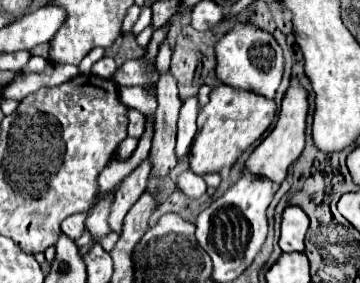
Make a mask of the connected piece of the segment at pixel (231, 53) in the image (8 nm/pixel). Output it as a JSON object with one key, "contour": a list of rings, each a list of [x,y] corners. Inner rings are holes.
{"contour":[[[234,26],[218,44],[216,44],[216,76],[220,82],[260,94],[264,98],[274,98],[276,88],[280,86],[282,72],[284,72],[284,58],[278,42],[272,38],[270,32],[260,30],[256,26]]]}

